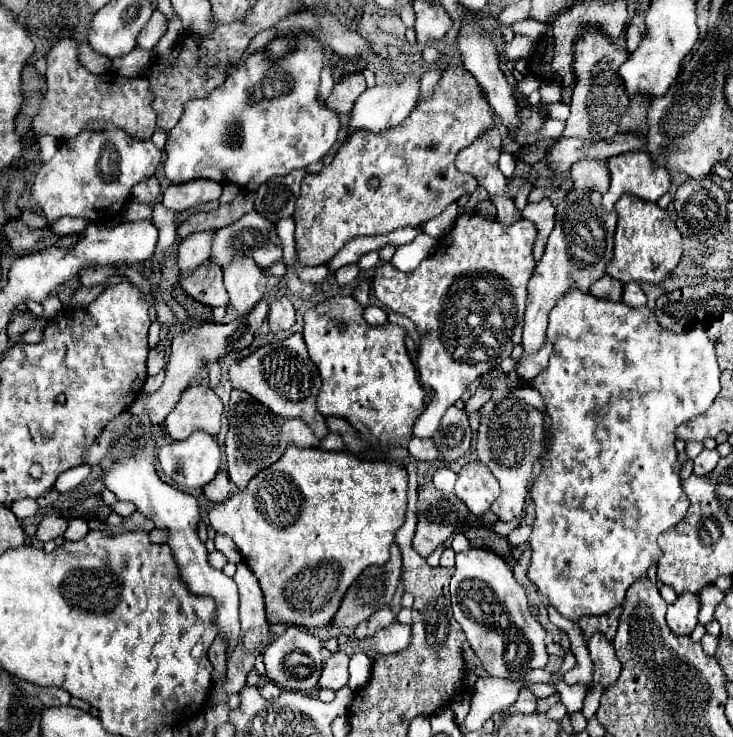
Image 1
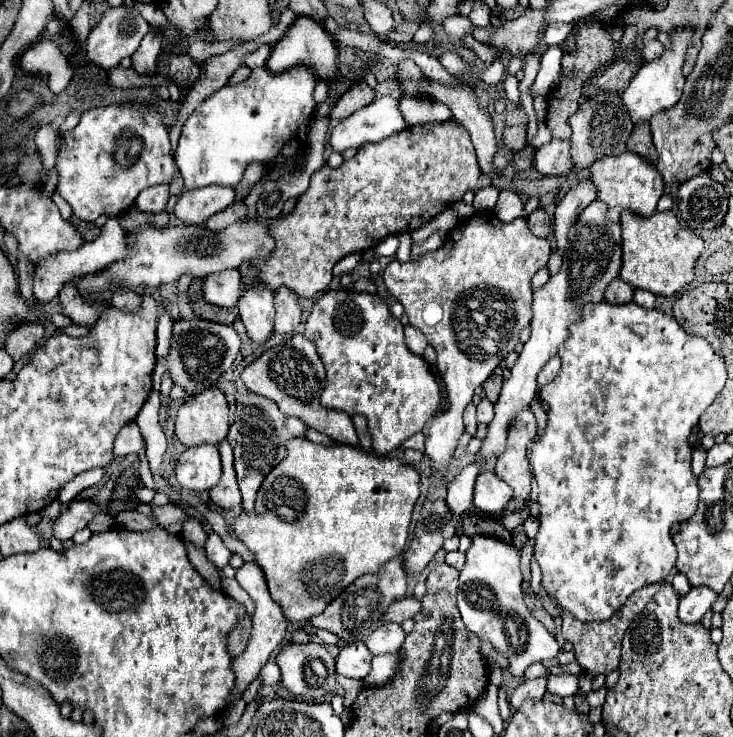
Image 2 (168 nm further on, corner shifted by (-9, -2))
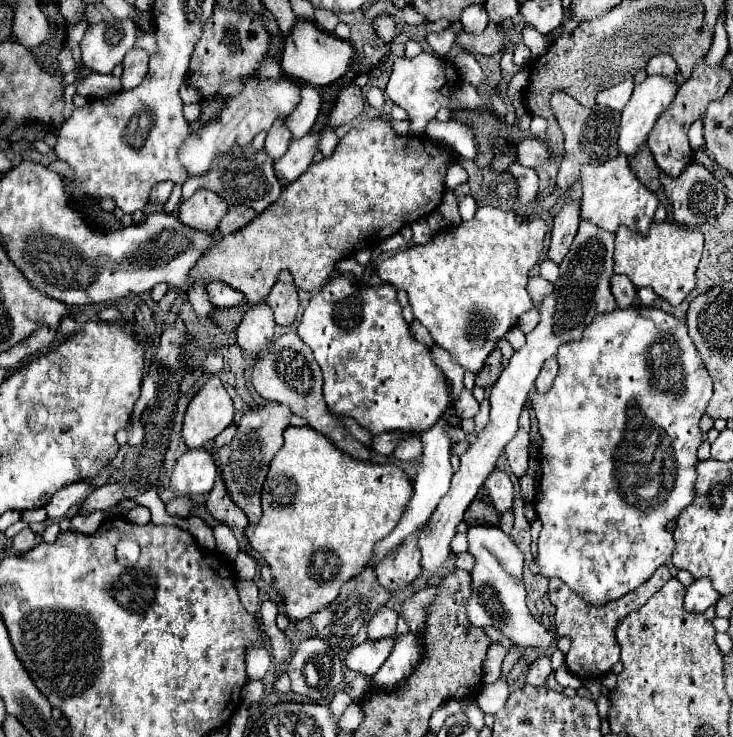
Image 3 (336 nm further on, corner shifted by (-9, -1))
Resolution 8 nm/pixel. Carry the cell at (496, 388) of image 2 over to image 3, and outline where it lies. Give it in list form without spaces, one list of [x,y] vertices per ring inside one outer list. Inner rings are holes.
[[[499,349],[491,351],[491,355],[485,359],[485,365],[483,365],[481,373],[475,375],[475,385],[479,385],[479,387],[489,387],[489,385],[493,385],[493,383],[497,381],[497,377],[499,377],[501,369],[503,369],[501,361],[503,361],[501,351],[499,351]]]

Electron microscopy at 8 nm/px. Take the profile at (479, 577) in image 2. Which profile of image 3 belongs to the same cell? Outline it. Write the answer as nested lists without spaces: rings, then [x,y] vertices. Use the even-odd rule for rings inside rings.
[[[473,525],[467,531],[469,553],[475,557],[473,577],[473,595],[467,605],[469,623],[475,627],[495,627],[505,637],[509,637],[517,647],[535,647],[547,651],[555,643],[555,635],[547,631],[535,617],[529,613],[525,603],[525,587],[521,579],[523,553],[511,541],[507,533],[493,525]]]

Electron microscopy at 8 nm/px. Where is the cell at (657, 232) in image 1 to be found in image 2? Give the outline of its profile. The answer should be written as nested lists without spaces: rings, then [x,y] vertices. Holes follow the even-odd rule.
[[[629,210],[621,212],[623,228],[623,266],[619,272],[621,280],[627,280],[633,288],[643,288],[653,294],[673,296],[685,290],[693,282],[695,262],[703,250],[701,238],[681,228],[679,220],[671,210],[655,212],[653,216],[639,216]]]

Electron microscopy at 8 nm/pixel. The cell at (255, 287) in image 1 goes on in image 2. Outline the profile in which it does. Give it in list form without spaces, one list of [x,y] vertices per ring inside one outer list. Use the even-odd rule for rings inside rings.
[[[261,282],[245,288],[239,298],[239,318],[253,342],[265,342],[273,332],[273,290]]]

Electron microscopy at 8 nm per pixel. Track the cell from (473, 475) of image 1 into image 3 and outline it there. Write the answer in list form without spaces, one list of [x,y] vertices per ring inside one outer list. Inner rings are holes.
[[[495,469],[485,481],[485,491],[489,495],[489,501],[495,505],[495,509],[499,513],[505,513],[513,507],[515,489],[513,489],[513,483],[505,471]]]

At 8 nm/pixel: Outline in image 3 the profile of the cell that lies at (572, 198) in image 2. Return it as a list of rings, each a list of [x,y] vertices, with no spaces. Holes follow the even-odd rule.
[[[579,201],[563,205],[563,209],[557,213],[553,221],[553,231],[551,231],[551,243],[547,249],[547,259],[553,263],[561,263],[563,257],[567,255],[571,241],[577,233],[581,215],[579,215]]]

